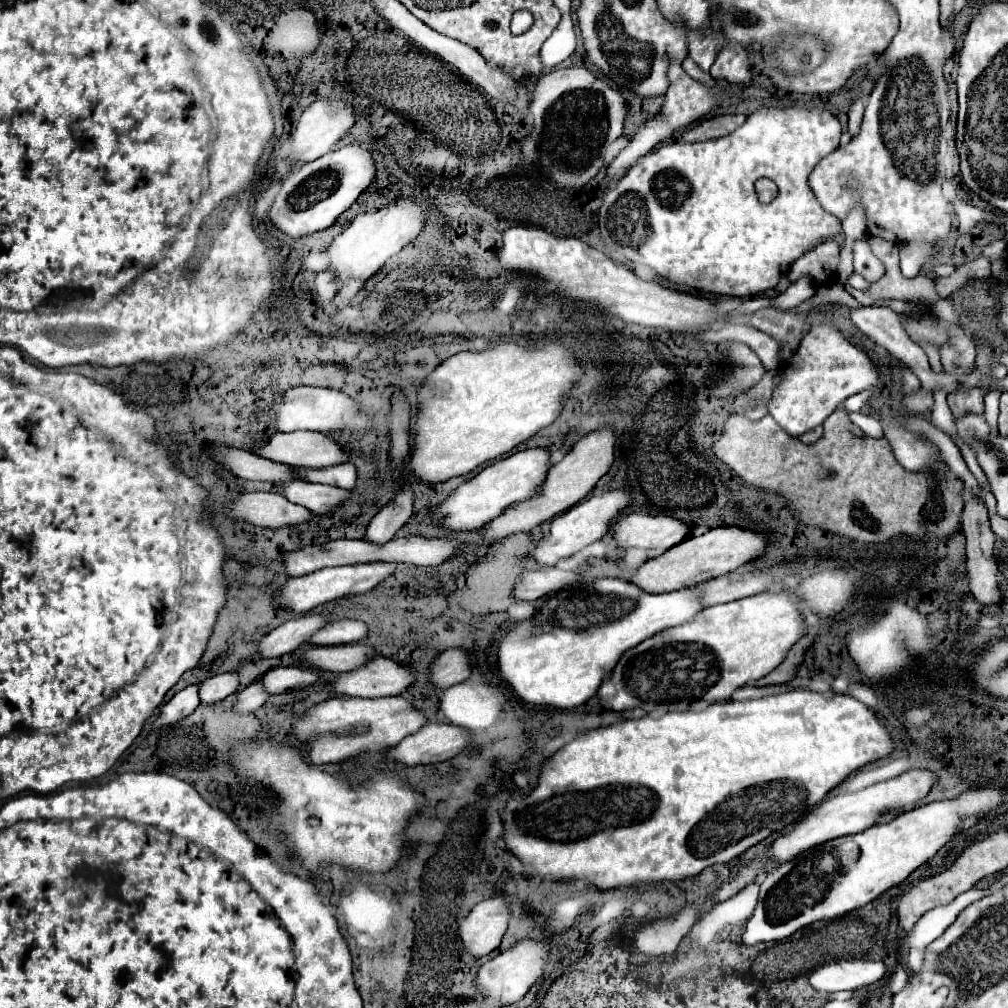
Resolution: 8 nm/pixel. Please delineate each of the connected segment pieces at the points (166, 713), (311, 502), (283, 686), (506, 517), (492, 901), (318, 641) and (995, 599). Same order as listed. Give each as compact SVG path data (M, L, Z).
M187 686L185 690L177 692L167 704L161 706L161 714L159 714L159 718L153 722L153 730L161 728L161 726L169 726L169 724L181 722L181 720L183 720L185 716L189 716L197 706L199 706L197 686Z
M303 480L289 482L289 486L281 486L281 494L289 502L301 504L315 514L329 512L339 502L343 502L345 498L351 496L349 490L341 490L341 488L327 486L327 484L309 484L309 482L303 482Z
M273 668L259 676L259 682L267 694L281 694L287 690L299 690L317 680L317 672L311 668Z
M607 426L581 438L573 446L573 450L565 454L565 458L559 464L549 468L543 486L537 486L537 492L533 498L527 498L525 502L515 502L513 506L509 506L509 510L505 510L505 514L499 514L497 518L487 522L479 530L481 542L485 546L491 546L507 536L513 536L519 532L531 532L541 522L575 506L579 500L583 500L587 496L587 492L595 486L595 482L609 470L609 466L613 462L613 446L615 446L615 438L613 438L611 428L607 428Z
M489 898L479 902L461 922L459 936L465 950L473 958L487 956L493 952L507 930L509 910L501 898Z
M335 620L335 622L327 622L321 630L317 630L309 638L309 644L315 644L315 646L349 644L365 638L367 632L369 632L367 624L359 620Z
M969 496L965 502L965 510L963 510L963 522L961 528L967 536L967 570L969 570L969 590L975 596L975 600L983 606L993 606L1001 602L1001 590L999 590L999 582L997 582L997 562L993 558L993 542L995 542L995 534L989 528L989 516L987 516L987 508L981 500Z

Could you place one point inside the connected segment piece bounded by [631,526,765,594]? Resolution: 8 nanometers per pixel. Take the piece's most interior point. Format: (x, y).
(699, 558)

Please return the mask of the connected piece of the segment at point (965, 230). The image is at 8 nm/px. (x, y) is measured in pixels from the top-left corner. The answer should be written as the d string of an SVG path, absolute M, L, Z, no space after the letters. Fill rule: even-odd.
M956 198L952 202L958 216L960 234L968 234L976 225L986 221L988 213L980 208L974 207L962 199Z

